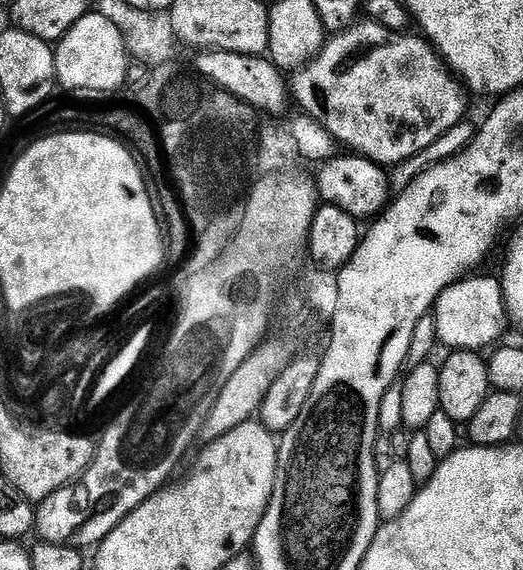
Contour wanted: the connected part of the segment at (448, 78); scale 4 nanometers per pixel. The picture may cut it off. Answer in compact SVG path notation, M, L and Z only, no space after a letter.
M369 20L355 21L349 30L337 31L337 33L323 45L321 54L319 54L317 58L313 58L305 69L293 75L293 78L295 77L294 82L292 78L293 101L295 98L295 100L303 106L302 110L305 111L307 115L310 115L315 121L319 122L324 129L327 129L343 147L348 148L348 146L351 146L351 148L354 149L351 151L353 151L355 155L371 158L383 168L398 166L401 162L406 162L409 158L416 157L417 154L424 152L426 154L440 137L444 136L450 128L454 128L456 124L460 124L468 114L468 112L466 112L467 91L464 89L463 83L455 77L450 67L442 61L441 54L430 45L425 37L417 36L418 38L413 38L412 35L413 33L410 32L397 34Z

